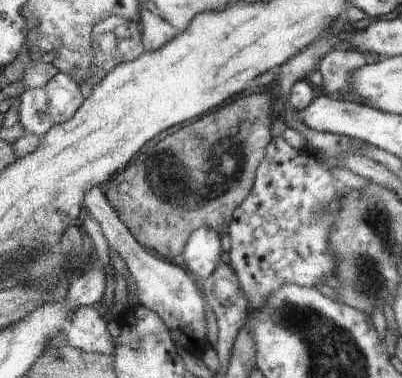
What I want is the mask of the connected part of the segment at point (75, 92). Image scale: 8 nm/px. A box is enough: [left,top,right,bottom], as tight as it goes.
[45,71,84,124]

